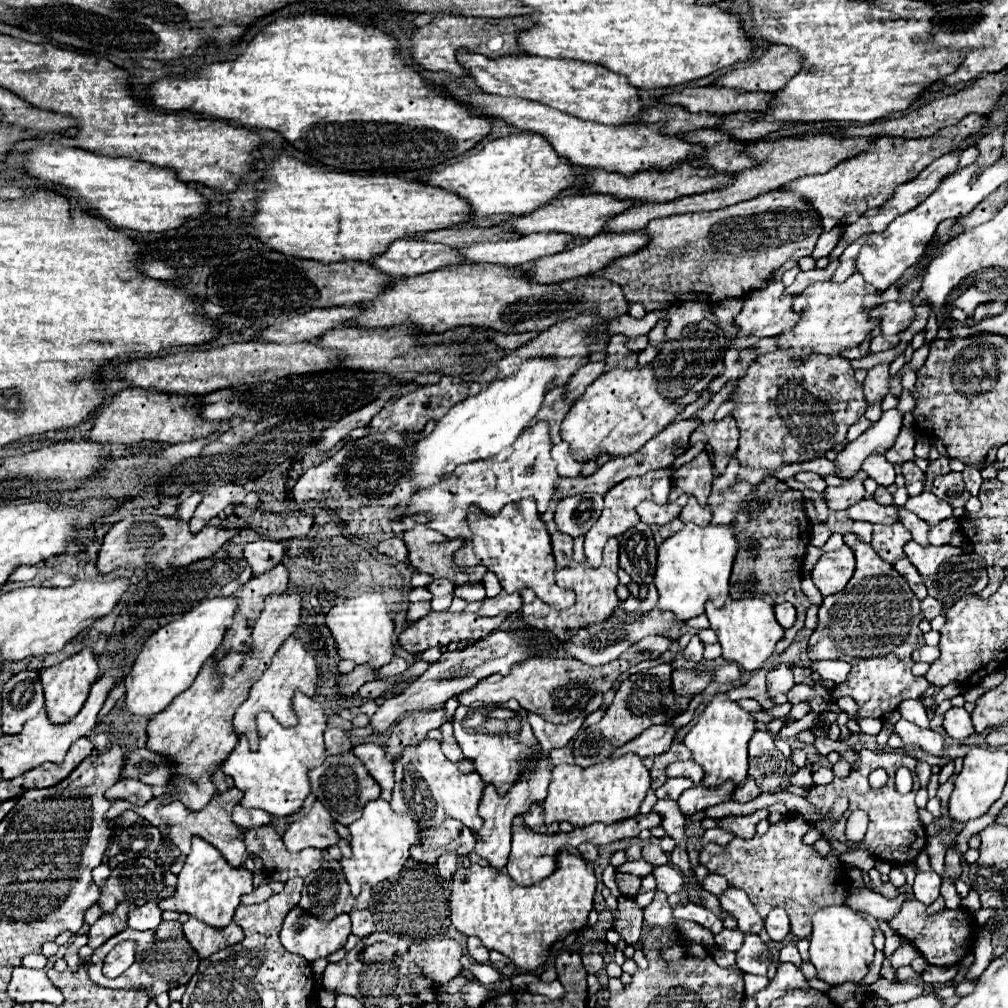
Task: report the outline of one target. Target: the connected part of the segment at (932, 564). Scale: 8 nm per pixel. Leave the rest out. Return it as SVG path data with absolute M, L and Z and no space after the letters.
M914 540L906 544L904 548L908 560L918 568L928 594L934 596L936 600L940 600L944 606L948 606L950 602L956 602L960 598L978 594L986 588L988 584L988 572L986 572L986 562L982 560L982 556L978 556L976 552L964 552L962 548L956 546L930 546L930 548L922 548L920 544L916 544Z

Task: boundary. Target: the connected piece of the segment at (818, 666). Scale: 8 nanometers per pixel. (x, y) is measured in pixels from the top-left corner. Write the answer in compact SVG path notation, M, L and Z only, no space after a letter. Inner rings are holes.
M828 660L828 662L812 662L810 670L820 674L822 680L832 680L834 684L840 684L842 680L846 680L850 666L842 660Z

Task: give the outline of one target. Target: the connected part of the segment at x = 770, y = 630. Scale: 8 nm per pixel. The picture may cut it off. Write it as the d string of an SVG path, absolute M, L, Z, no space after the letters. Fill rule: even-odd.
M760 598L734 600L724 608L714 608L714 604L710 602L706 604L706 616L722 646L722 658L750 672L762 668L762 664L772 656L776 642L784 638L784 628L774 618L774 608Z

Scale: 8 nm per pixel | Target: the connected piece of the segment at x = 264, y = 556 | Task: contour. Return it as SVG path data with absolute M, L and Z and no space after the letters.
M272 540L250 542L244 546L244 558L252 567L252 577L260 576L284 560L284 544Z

